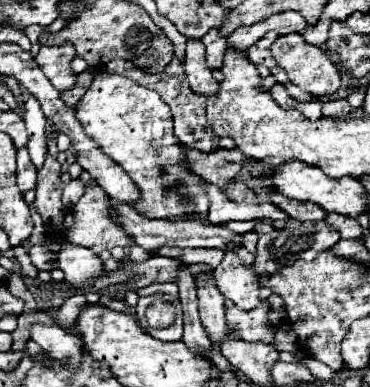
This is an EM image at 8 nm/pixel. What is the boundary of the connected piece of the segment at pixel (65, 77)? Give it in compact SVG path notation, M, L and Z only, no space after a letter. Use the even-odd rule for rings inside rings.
M71 43L53 49L41 45L35 61L59 91L69 91L77 83L77 73L71 69L73 57L75 57L75 47Z

